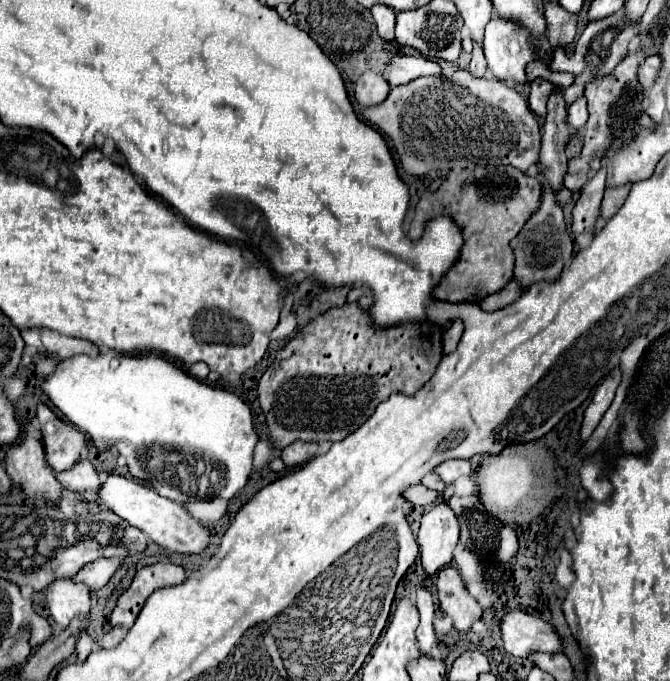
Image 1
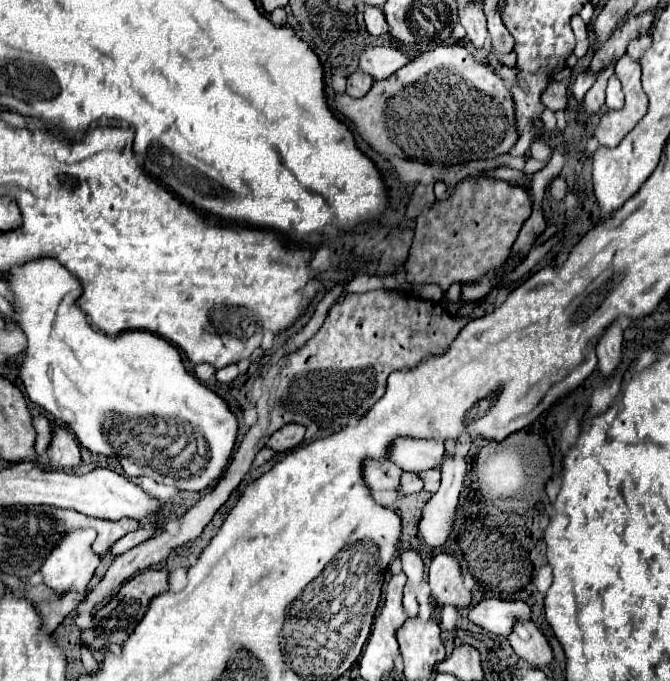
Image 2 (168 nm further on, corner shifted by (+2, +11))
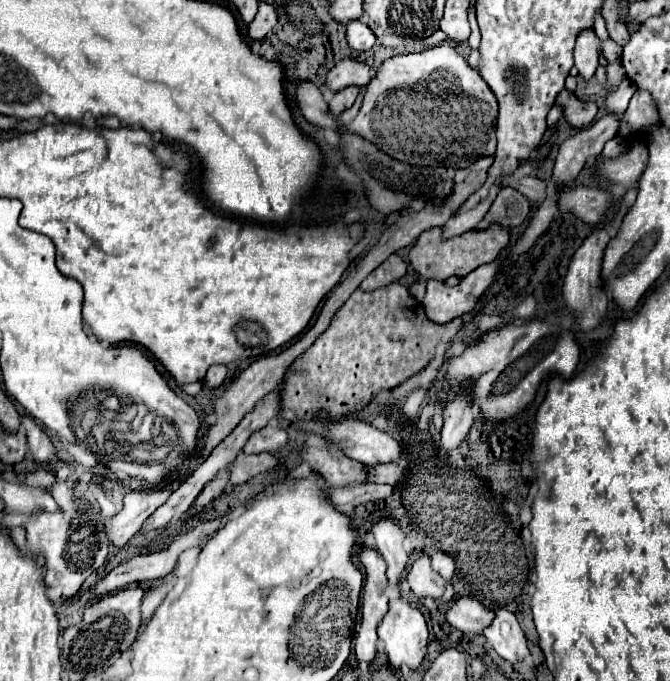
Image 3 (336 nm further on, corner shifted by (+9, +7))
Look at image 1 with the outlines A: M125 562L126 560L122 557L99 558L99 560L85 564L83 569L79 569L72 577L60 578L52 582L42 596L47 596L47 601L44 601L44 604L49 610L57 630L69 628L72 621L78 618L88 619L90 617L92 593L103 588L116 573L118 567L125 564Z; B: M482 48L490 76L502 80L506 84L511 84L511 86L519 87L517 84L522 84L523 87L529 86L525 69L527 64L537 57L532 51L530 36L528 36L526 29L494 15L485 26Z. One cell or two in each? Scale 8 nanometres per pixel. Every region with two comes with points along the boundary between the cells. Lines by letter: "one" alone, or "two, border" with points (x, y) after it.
A: two, border (69, 579), (85, 584), (92, 592)
B: one

